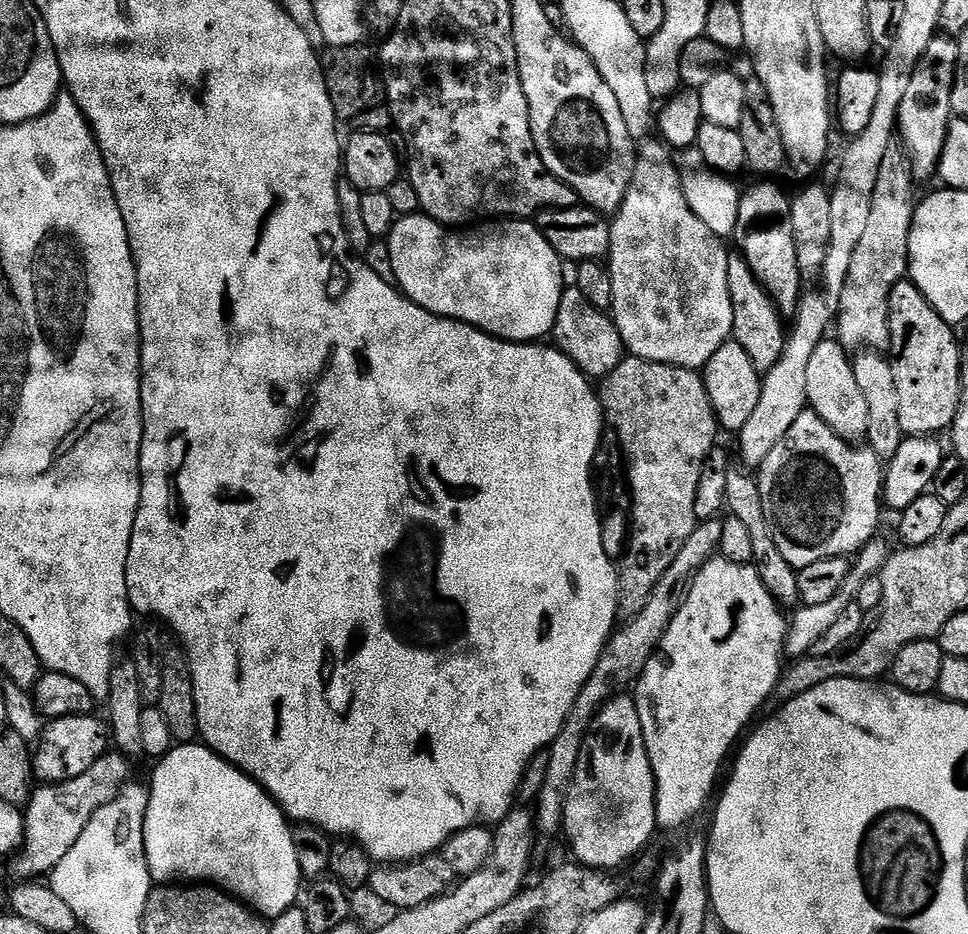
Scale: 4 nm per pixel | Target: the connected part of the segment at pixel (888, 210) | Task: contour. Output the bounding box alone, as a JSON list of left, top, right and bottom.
[834,147,918,350]

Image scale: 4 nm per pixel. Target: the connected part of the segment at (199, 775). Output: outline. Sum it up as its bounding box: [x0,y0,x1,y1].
[144,742,302,918]

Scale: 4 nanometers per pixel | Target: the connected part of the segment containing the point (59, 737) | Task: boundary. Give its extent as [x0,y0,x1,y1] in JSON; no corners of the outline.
[32,714,110,784]

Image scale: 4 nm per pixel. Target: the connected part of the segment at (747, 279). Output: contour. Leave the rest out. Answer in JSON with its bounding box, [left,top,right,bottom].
[728,254,786,374]

